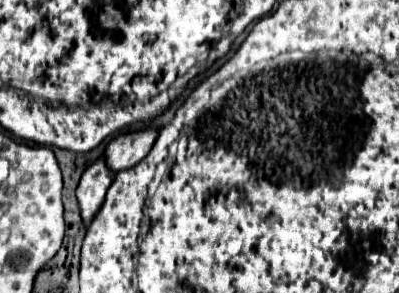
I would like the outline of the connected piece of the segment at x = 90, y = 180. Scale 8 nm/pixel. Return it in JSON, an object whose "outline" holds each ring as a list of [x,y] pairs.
{"outline":[[[103,157],[85,169],[77,187],[77,201],[79,201],[81,219],[85,225],[89,225],[93,217],[99,213],[111,181],[113,181],[113,175],[111,171],[107,171]]]}

